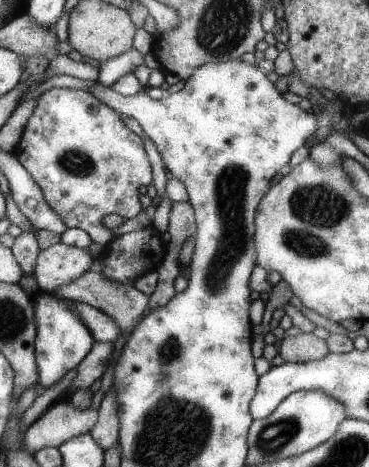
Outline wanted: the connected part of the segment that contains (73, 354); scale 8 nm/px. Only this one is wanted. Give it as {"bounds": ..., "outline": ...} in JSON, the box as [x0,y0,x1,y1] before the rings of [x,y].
{"bounds":[32,291,96,389],"outline":[[[41,291],[32,296],[36,316],[36,356],[40,371],[38,386],[48,389],[57,384],[65,374],[76,368],[91,352],[96,340],[92,331],[79,318],[79,312],[73,312],[65,299],[52,293]]]}

